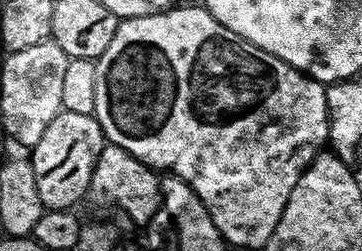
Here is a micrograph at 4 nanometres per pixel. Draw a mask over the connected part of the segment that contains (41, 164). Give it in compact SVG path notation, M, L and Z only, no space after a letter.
M63 110L61 114L55 116L52 124L48 124L48 128L44 128L44 136L40 136L40 140L32 147L29 159L32 172L36 176L36 192L40 192L40 200L46 210L69 210L74 206L73 202L80 201L84 196L87 197L90 177L103 145L104 135L93 114Z

